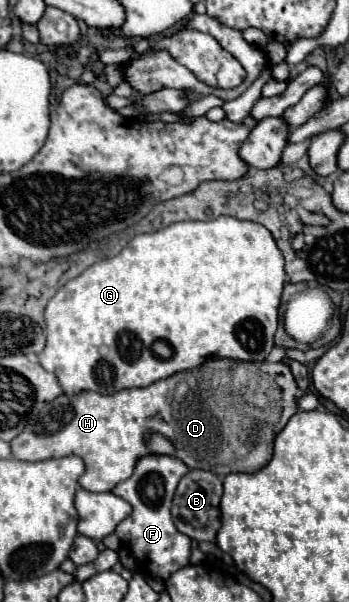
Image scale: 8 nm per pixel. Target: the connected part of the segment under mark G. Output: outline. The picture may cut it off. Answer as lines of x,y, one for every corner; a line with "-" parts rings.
218,217
212,221
180,221
172,223
156,233
136,235
126,249
114,249
98,263
88,265
76,277
72,277
50,301
44,311
46,319
46,347
38,355
40,365
54,373
66,395
78,395
82,391
96,391
100,395
114,395
130,387
148,387
164,377
170,377
178,371
192,369
200,365
206,357
228,357
238,361
264,361
274,347
274,331
278,325
278,305
284,287
284,257
276,247
270,231
252,221
240,221
234,217

